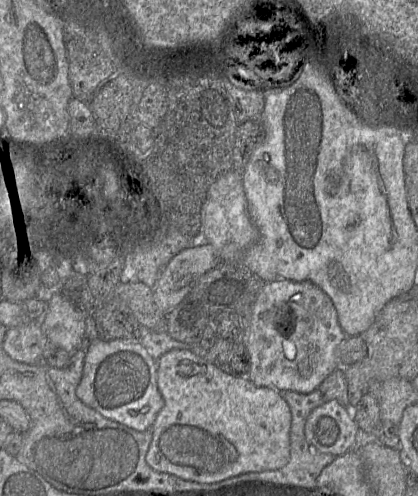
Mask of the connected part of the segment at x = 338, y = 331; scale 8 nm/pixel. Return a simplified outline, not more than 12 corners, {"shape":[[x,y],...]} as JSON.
{"shape":[[264,283],[245,347],[257,387],[309,394],[346,338],[316,284]]}

